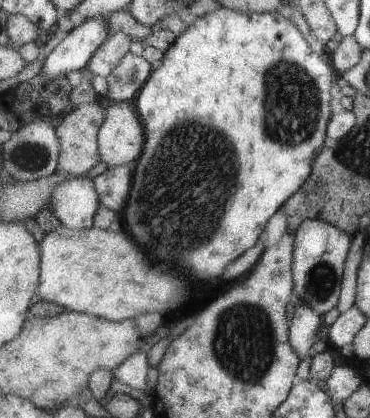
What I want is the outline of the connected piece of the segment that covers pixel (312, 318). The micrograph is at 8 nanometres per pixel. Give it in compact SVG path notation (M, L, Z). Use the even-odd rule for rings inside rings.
M294 300L293 304L293 318L290 331L290 341L295 349L295 353L299 355L300 359L305 357L313 357L311 355L311 347L317 341L317 329L321 327L321 315Z

